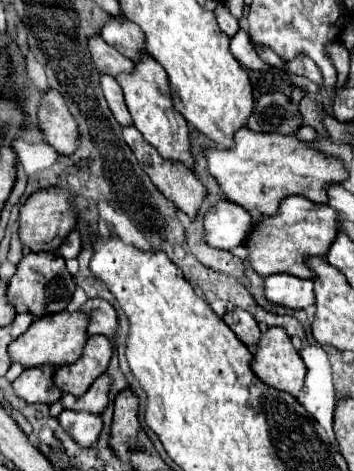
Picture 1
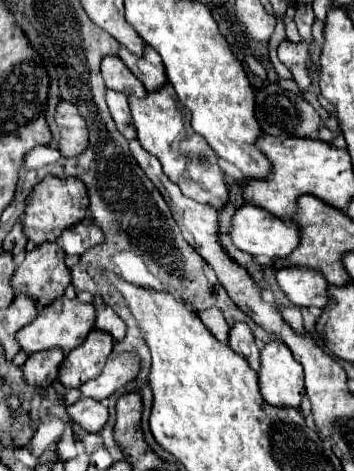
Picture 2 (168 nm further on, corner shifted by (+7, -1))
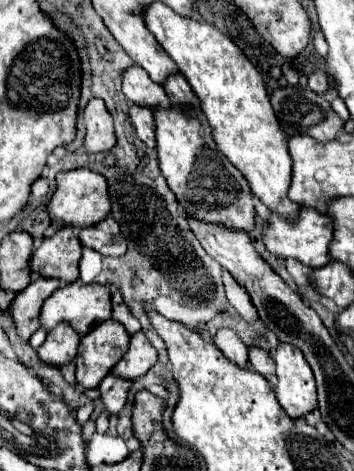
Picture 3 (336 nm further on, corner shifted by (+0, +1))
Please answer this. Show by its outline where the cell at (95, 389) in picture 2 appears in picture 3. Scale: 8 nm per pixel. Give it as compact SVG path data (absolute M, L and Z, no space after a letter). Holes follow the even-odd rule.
M138 332L130 338L128 352L112 368L110 374L116 378L122 378L122 380L136 380L136 378L144 376L156 364L156 360L158 360L158 354L156 354L154 346L146 340L146 336L142 332Z

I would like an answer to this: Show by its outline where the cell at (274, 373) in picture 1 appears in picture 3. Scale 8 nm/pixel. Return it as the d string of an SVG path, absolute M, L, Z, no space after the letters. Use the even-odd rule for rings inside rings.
M278 344L274 350L276 362L276 398L288 416L300 418L316 408L316 382L312 368L304 360L300 348Z

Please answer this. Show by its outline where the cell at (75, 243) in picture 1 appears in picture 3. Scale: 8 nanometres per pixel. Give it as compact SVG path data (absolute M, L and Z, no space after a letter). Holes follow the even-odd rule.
M112 216L104 218L102 222L82 228L78 232L80 244L84 248L92 248L106 256L122 256L126 252L126 240L120 234L120 228Z

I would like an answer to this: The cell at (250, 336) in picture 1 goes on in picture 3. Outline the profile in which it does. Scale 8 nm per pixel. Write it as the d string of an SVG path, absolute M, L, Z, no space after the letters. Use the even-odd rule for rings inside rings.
M250 346L248 348L248 362L250 366L260 372L268 382L274 382L274 360L270 358L270 354L258 346Z

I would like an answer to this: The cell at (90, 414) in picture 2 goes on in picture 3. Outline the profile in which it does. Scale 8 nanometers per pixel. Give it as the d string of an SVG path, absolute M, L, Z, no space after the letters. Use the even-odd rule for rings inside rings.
M106 376L100 382L98 390L100 390L100 402L102 402L104 410L108 410L110 414L118 414L122 410L122 406L126 404L130 382L114 378L114 376Z

